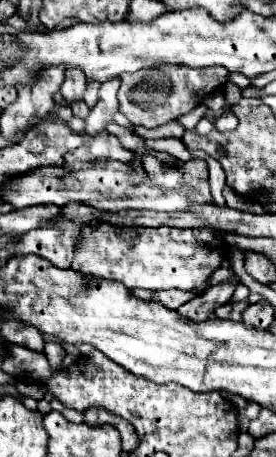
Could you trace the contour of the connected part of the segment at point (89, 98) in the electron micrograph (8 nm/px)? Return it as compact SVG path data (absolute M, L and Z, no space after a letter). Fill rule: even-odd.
M88 82L84 93L84 102L92 109L98 102L99 96L98 91L100 88L100 83L98 82Z

